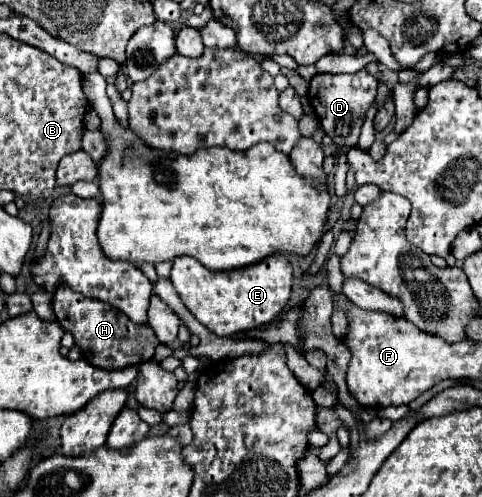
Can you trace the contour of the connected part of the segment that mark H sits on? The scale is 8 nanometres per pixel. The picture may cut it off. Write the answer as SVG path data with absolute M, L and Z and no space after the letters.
M66 284L58 286L58 290L54 292L54 312L58 324L64 330L72 332L74 342L82 348L82 356L98 368L116 370L132 364L142 364L154 358L154 350L160 344L148 324L134 324L126 316L122 316L122 312L110 308L110 304L90 300L88 296L78 296L78 292L72 292Z

